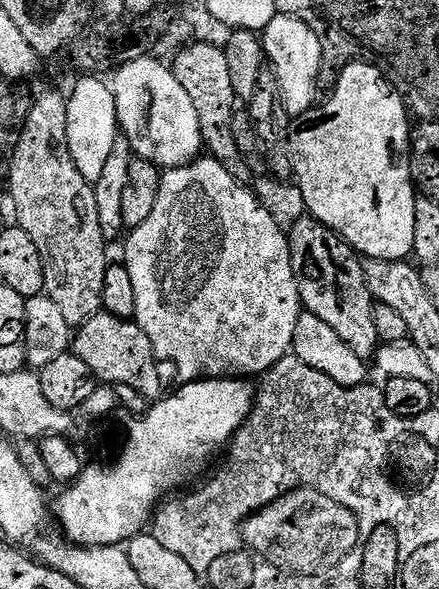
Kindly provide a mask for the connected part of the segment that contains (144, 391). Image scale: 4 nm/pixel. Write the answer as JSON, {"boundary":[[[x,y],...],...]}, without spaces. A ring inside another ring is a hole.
{"boundary":[[[106,311],[94,313],[84,325],[78,326],[73,337],[73,352],[84,363],[89,363],[96,382],[110,386],[129,384],[148,399],[164,396],[163,377],[159,374],[161,365],[153,351],[153,343],[149,343],[149,335],[141,331],[134,319],[115,317]]]}

